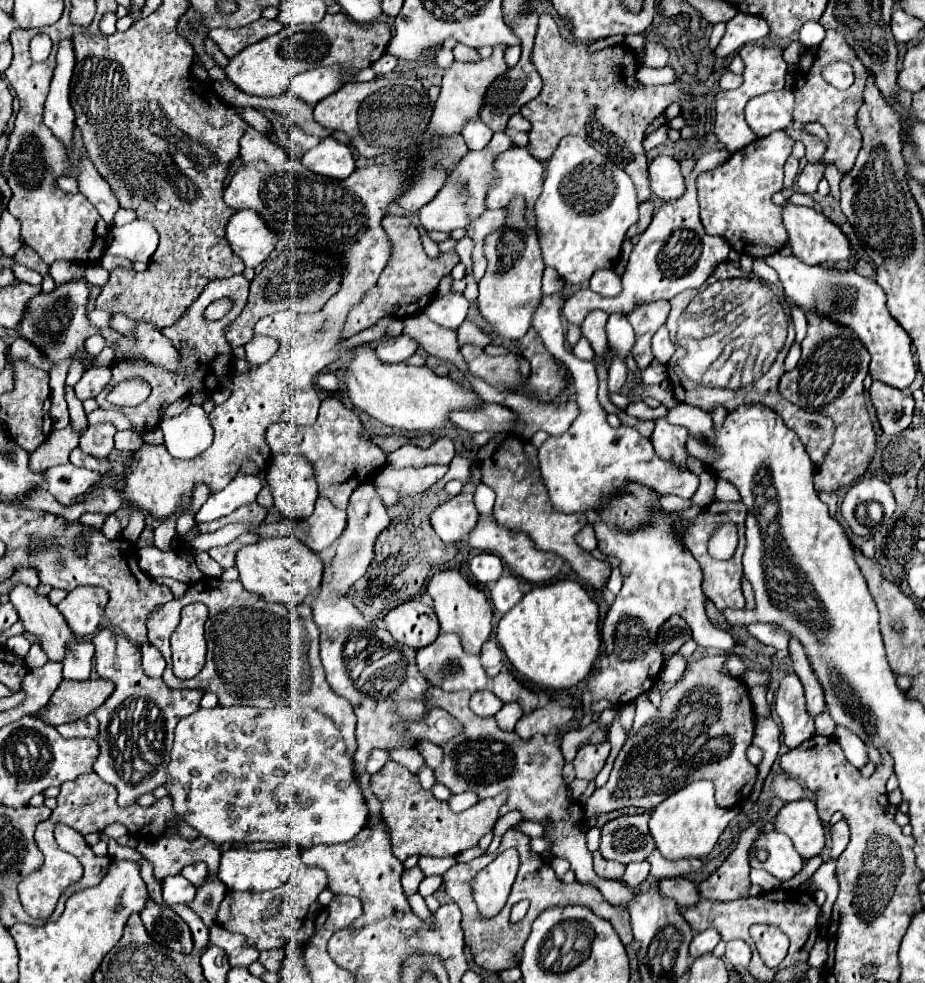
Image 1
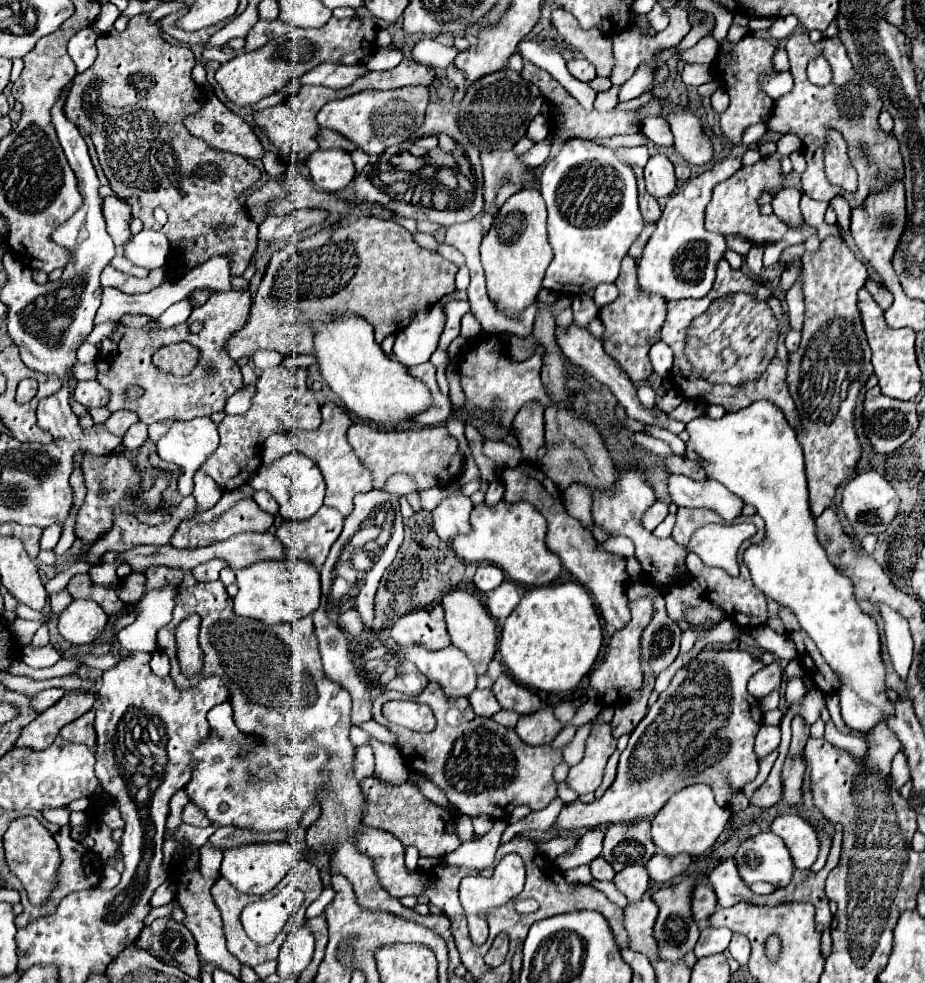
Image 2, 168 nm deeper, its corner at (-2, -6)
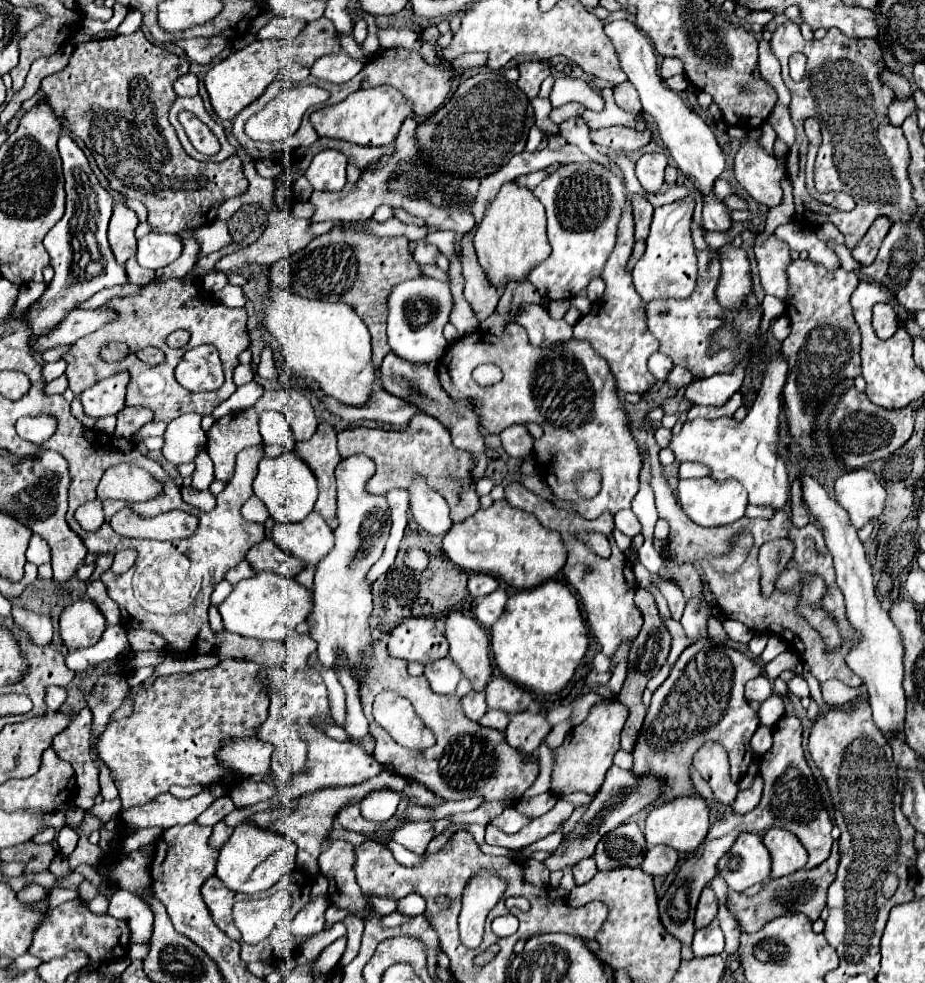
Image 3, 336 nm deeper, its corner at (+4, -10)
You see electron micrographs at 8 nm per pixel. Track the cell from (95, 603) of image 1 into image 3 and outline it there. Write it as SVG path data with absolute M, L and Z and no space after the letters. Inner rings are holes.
M77 601L61 613L59 635L69 649L95 645L105 631L105 617L91 601Z

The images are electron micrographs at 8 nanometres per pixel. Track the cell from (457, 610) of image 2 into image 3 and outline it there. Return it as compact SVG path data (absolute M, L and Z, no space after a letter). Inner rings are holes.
M451 611L447 615L445 637L449 641L449 657L461 667L475 691L483 691L491 677L489 635L469 615Z

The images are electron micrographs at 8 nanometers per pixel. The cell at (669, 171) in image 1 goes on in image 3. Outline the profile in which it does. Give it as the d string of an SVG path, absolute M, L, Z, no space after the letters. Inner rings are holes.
M649 153L637 161L637 169L635 169L637 179L649 195L659 193L663 185L665 167L667 167L667 157L663 153Z

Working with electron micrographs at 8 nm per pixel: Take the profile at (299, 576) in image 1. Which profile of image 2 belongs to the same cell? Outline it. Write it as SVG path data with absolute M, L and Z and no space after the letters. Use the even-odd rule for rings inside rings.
M263 561L253 563L251 567L235 571L239 593L233 597L233 609L239 617L261 621L265 625L291 623L295 625L299 619L311 615L319 607L321 587L319 587L319 571L311 567L307 561Z

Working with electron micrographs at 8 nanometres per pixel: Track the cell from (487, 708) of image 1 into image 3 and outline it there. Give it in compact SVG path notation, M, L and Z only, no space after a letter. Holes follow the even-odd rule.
M471 691L467 693L463 699L463 711L465 715L471 719L471 721L479 721L485 713L487 713L487 703L485 703L485 691L477 693L477 691Z

